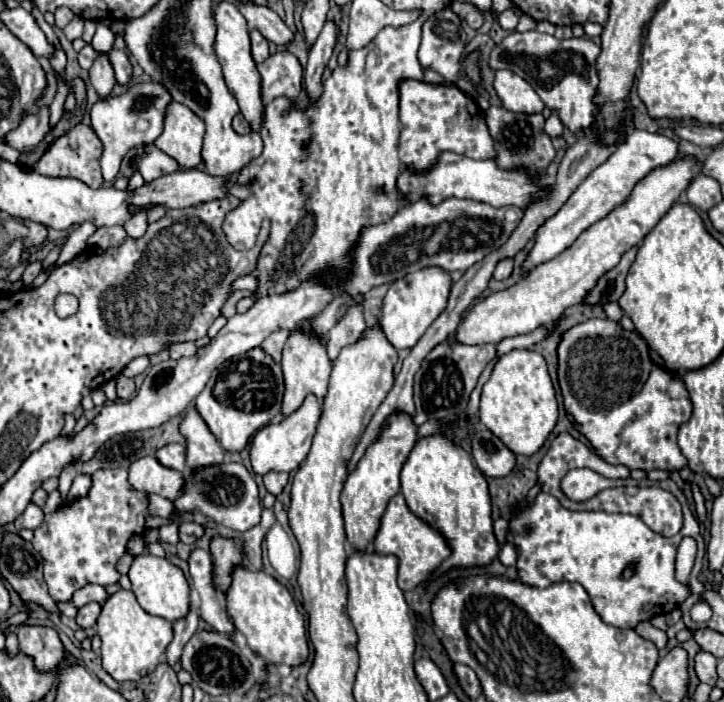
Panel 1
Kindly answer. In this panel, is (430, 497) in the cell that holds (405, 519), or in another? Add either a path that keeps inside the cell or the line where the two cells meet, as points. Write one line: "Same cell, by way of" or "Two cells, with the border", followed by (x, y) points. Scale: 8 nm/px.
Two cells, with the border (400, 493), (403, 493), (407, 506), (409, 506), (413, 514), (434, 526), (449, 541), (452, 554), (441, 564), (439, 569), (436, 569), (435, 574)

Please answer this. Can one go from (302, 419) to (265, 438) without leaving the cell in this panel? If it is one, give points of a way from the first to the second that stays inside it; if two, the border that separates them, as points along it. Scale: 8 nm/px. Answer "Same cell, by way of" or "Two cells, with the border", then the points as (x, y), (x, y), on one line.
Same cell, by way of (267, 444)

